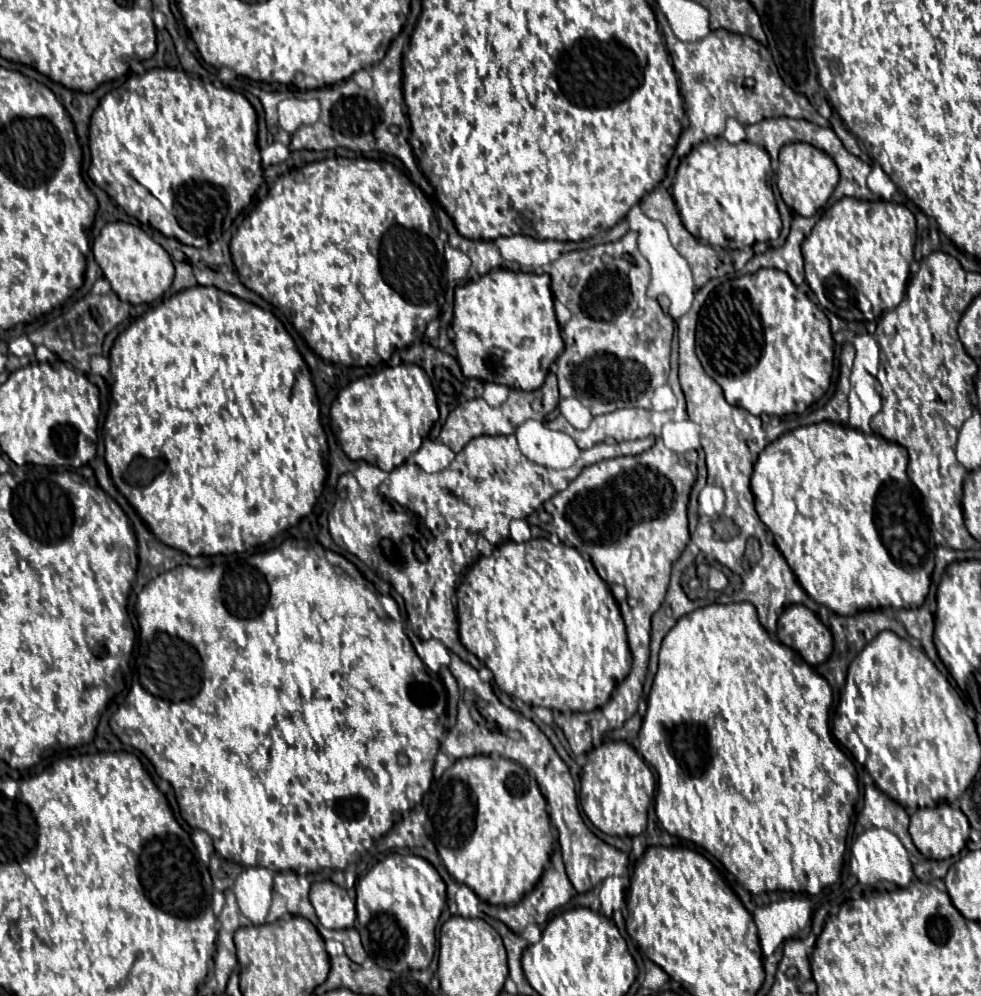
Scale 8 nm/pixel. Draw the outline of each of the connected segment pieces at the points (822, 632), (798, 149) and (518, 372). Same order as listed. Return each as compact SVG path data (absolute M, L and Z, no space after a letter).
M794 604L782 612L776 637L782 644L800 652L810 666L824 662L832 652L830 630L802 604Z
M792 142L780 150L780 166L776 172L776 180L786 206L800 216L812 216L832 196L838 184L838 168L834 160L820 148L814 148L806 142Z
M496 268L484 274L478 282L468 282L456 288L454 296L454 346L458 352L458 364L464 376L504 384L524 392L534 392L544 384L550 364L562 354L564 340L560 336L560 326L554 314L554 298L550 292L548 274L522 274L504 268Z

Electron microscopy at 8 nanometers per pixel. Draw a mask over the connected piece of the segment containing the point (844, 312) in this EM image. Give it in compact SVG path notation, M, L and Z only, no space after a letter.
M842 198L822 214L822 218L812 228L812 234L802 244L806 282L816 294L818 304L824 310L836 314L838 318L854 322L863 313L864 320L877 320L885 311L896 308L906 294L906 282L910 276L908 266L910 260L913 260L915 238L914 214L900 204L886 204L882 200L864 202L858 198Z

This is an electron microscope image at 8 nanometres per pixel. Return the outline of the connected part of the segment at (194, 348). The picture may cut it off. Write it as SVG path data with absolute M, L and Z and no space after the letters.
M194 286L182 290L172 298L164 299L153 306L144 316L135 319L116 338L110 350L110 372L114 376L112 406L102 426L104 446L108 452L106 464L116 488L136 508L140 518L148 524L148 528L160 542L176 550L182 550L190 556L244 552L248 546L268 542L276 534L284 532L288 526L294 526L298 520L302 520L302 516L308 516L312 512L318 496L322 494L326 478L326 464L322 450L326 434L320 424L320 410L308 364L296 350L296 344L286 332L284 324L272 312L266 312L246 300L236 298L234 294L222 292L212 286L210 288Z

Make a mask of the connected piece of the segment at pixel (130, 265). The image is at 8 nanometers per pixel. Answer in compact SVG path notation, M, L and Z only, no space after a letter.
M126 222L106 224L100 236L94 240L92 252L104 272L104 278L124 302L130 302L134 306L150 304L160 298L172 284L174 266L168 252L160 244L156 244L140 226L132 226Z

